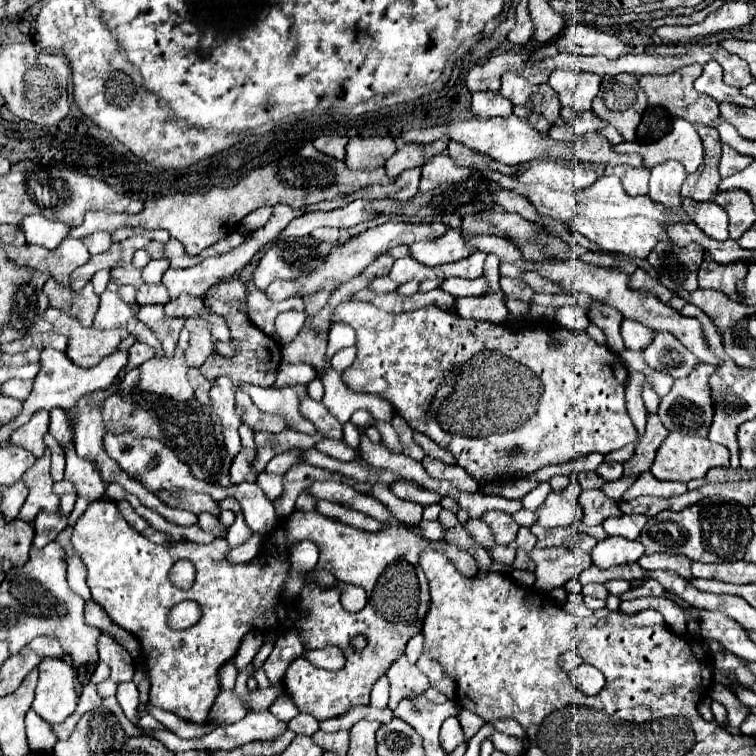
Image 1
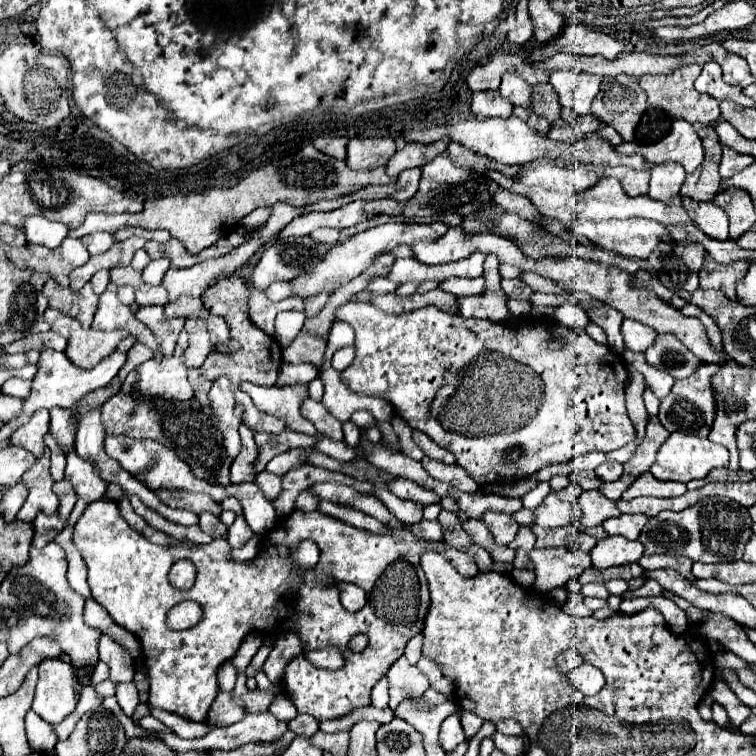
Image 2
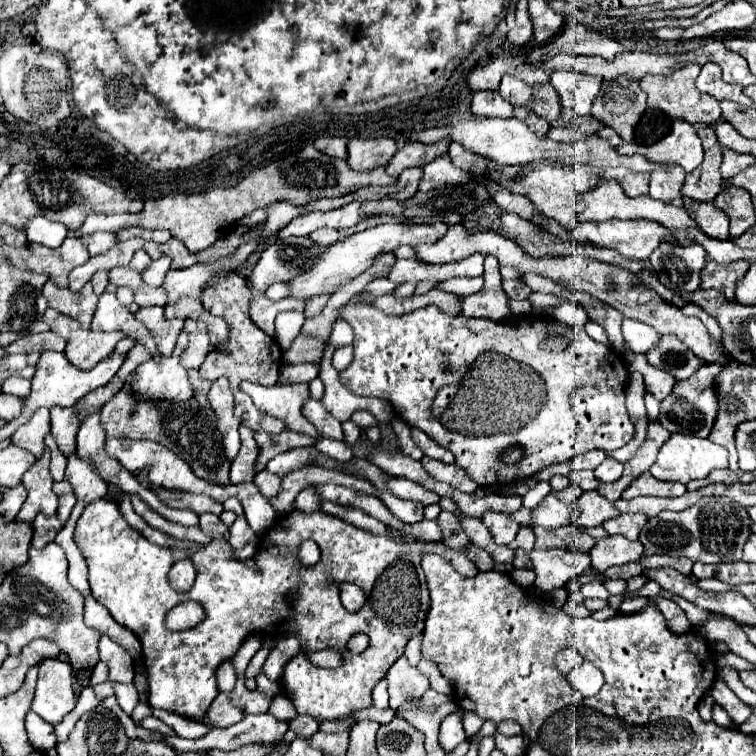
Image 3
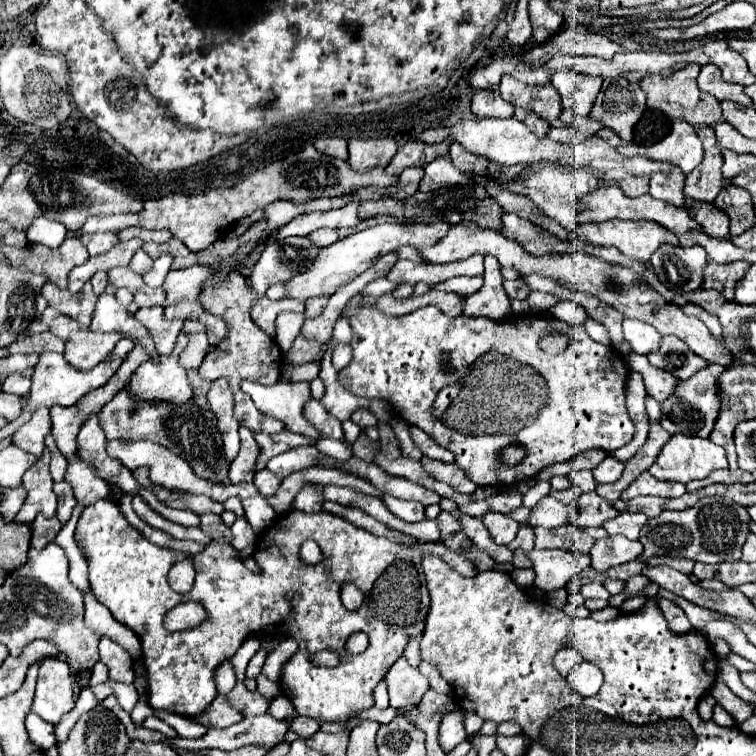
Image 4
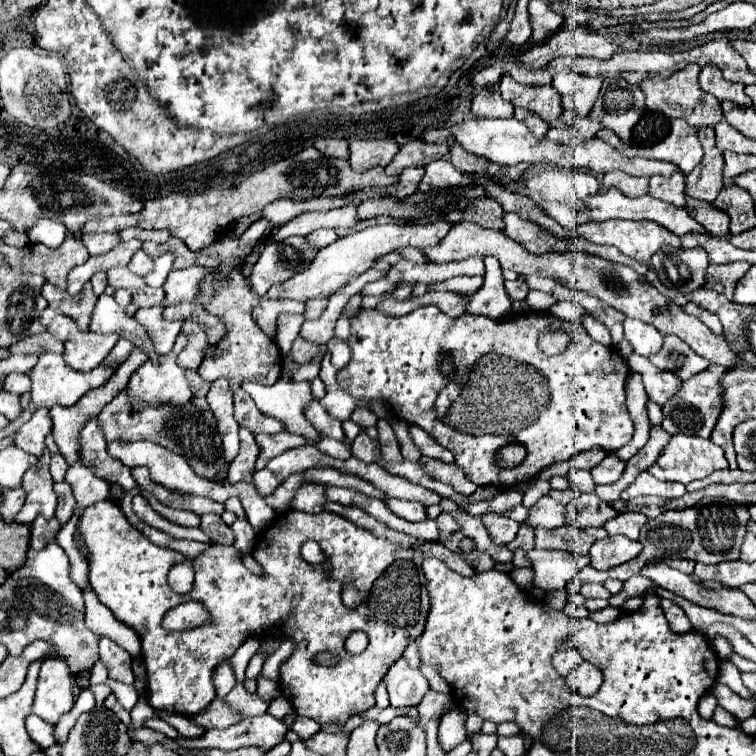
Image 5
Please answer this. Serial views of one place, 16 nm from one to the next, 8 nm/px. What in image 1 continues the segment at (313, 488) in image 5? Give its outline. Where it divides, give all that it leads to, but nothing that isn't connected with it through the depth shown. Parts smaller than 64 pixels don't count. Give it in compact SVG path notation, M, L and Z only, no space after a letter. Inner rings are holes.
M302 492L296 500L296 510L302 510L302 512L310 512L310 510L316 510L316 502L318 498L310 496L308 492Z

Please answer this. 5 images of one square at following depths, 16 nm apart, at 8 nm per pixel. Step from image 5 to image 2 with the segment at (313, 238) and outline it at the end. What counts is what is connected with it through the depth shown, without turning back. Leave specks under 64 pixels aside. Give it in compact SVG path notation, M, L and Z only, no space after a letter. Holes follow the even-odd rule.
M318 228L310 234L310 238L318 244L336 244L340 240L340 232L336 228Z

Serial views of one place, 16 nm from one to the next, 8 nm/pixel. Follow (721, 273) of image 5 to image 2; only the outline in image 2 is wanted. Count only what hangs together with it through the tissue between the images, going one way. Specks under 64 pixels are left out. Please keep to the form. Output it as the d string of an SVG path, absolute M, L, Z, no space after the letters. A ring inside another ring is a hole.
M706 260L704 268L700 270L700 288L714 288L724 292L730 300L736 298L736 282L746 274L748 262L736 264L716 264L714 260Z

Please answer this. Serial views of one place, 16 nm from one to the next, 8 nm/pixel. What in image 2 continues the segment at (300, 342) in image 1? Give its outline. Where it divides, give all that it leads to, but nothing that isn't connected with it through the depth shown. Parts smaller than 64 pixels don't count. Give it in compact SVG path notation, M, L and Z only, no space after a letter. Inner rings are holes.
M300 332L294 338L294 342L286 350L282 350L282 358L288 364L310 362L320 368L322 360L324 360L324 350L326 350L326 340L306 334L306 332Z

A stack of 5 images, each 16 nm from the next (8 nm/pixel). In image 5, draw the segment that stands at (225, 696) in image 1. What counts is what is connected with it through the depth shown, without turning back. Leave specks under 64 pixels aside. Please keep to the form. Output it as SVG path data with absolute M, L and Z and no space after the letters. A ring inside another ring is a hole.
M222 698L212 700L212 704L208 704L208 708L204 708L204 712L200 712L200 716L188 716L192 724L202 726L206 730L212 728L228 728L232 724L236 724L240 718L222 702Z

